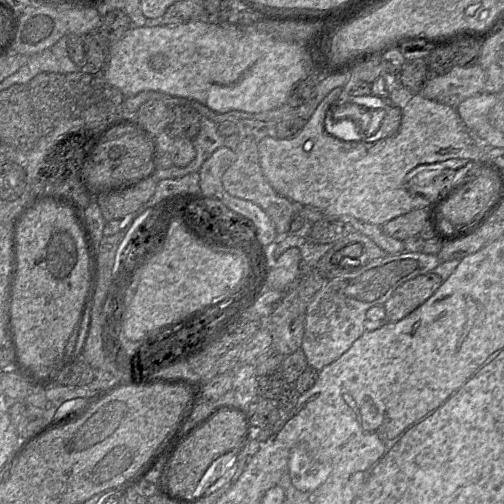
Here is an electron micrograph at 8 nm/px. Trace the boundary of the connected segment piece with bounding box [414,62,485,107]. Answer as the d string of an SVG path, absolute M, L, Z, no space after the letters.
M474 63L470 66L456 66L454 65L447 73L445 73L444 75L440 75L440 76L432 76L430 78L430 80L427 82L427 84L425 85L425 87L419 92L419 93L414 93L414 94L420 94L421 96L423 96L424 98L430 99L430 100L434 100L452 107L457 107L464 99L475 95L477 93L483 92L484 91L484 83L485 83L485 72L483 70L483 68L480 66L480 64Z

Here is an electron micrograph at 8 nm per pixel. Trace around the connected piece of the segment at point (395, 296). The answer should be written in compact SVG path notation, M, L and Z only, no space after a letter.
M434 272L405 281L383 304L388 322L399 321L413 312L439 288L442 282L441 277Z

